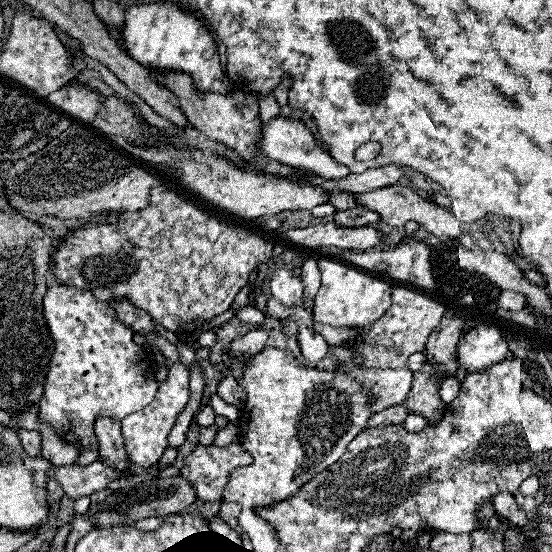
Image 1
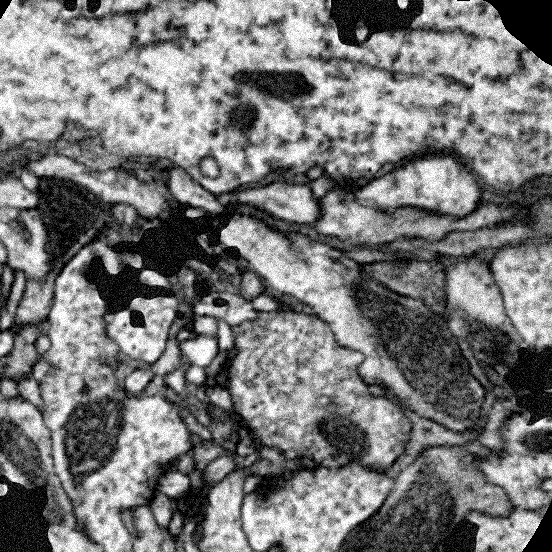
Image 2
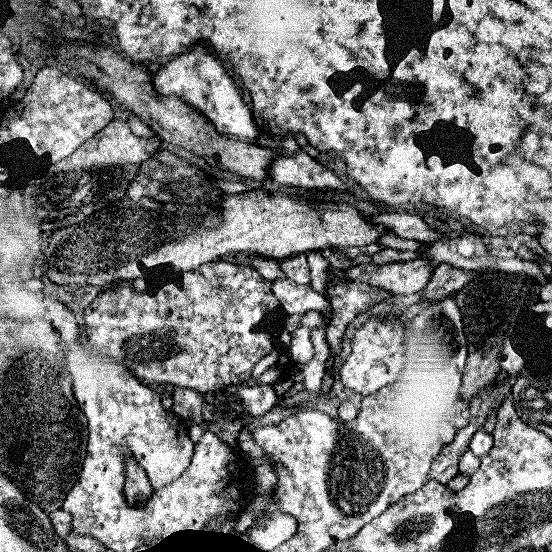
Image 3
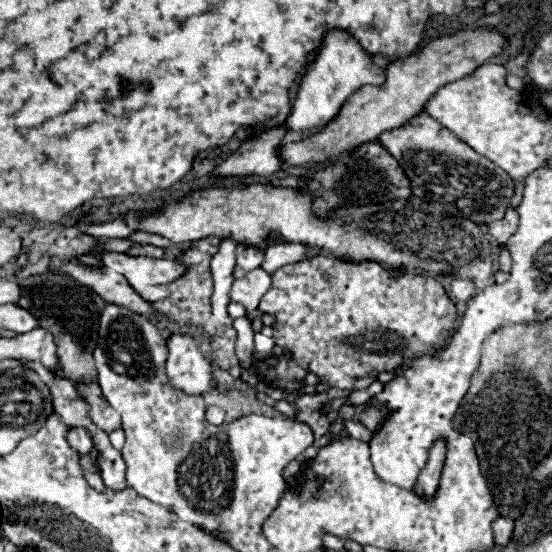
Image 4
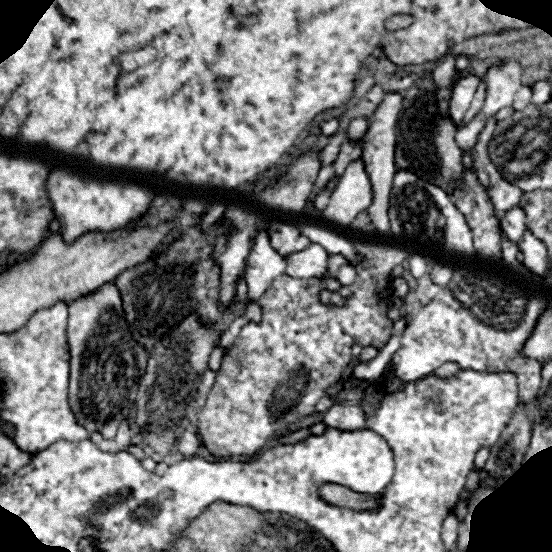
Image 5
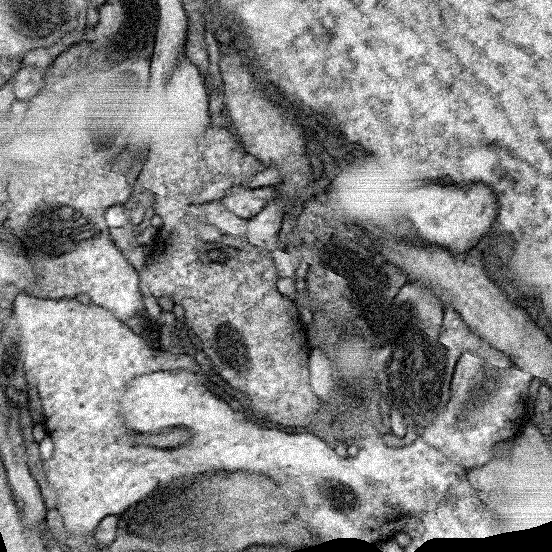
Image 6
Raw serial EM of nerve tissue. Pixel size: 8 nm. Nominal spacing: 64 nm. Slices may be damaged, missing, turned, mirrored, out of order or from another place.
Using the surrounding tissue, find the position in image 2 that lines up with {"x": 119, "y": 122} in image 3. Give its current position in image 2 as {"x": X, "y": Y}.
{"x": 481, "y": 256}

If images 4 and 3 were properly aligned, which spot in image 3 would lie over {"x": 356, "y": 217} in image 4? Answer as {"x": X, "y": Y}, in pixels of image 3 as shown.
{"x": 184, "y": 222}

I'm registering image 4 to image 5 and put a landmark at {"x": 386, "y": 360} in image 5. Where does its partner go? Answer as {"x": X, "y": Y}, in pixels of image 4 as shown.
{"x": 310, "y": 414}

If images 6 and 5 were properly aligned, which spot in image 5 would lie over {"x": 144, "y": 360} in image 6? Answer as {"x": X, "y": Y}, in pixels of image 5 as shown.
{"x": 374, "y": 420}

